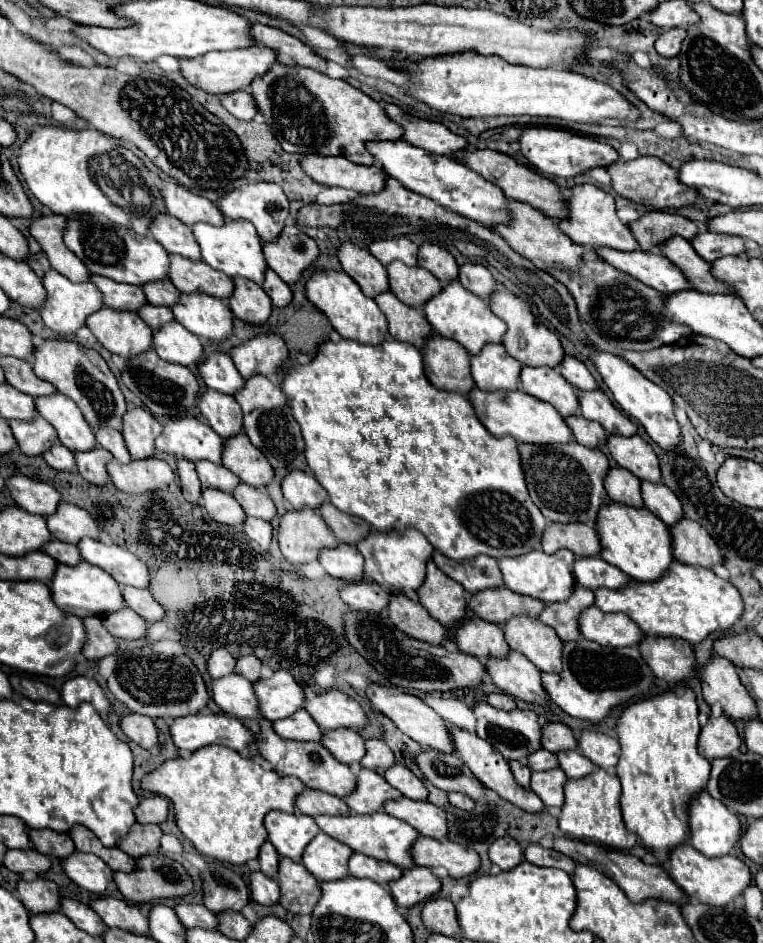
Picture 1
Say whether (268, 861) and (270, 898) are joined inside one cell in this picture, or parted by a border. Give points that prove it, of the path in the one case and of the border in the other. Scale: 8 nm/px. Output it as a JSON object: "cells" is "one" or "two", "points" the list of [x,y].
{"cells":"two","points":[[259,871],[262,871],[266,876],[269,876],[270,878],[277,879]]}

